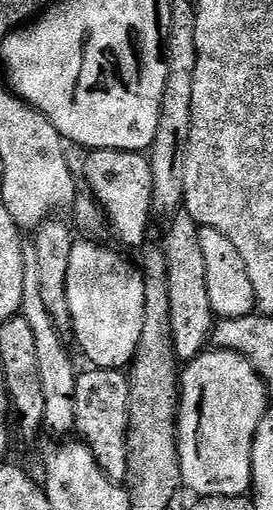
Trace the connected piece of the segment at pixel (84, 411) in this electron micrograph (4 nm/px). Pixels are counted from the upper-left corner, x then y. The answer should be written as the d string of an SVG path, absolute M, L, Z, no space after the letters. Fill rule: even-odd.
M92 367L76 376L74 409L79 438L94 453L94 459L111 479L128 477L128 426L130 425L130 385L127 374L114 367Z

